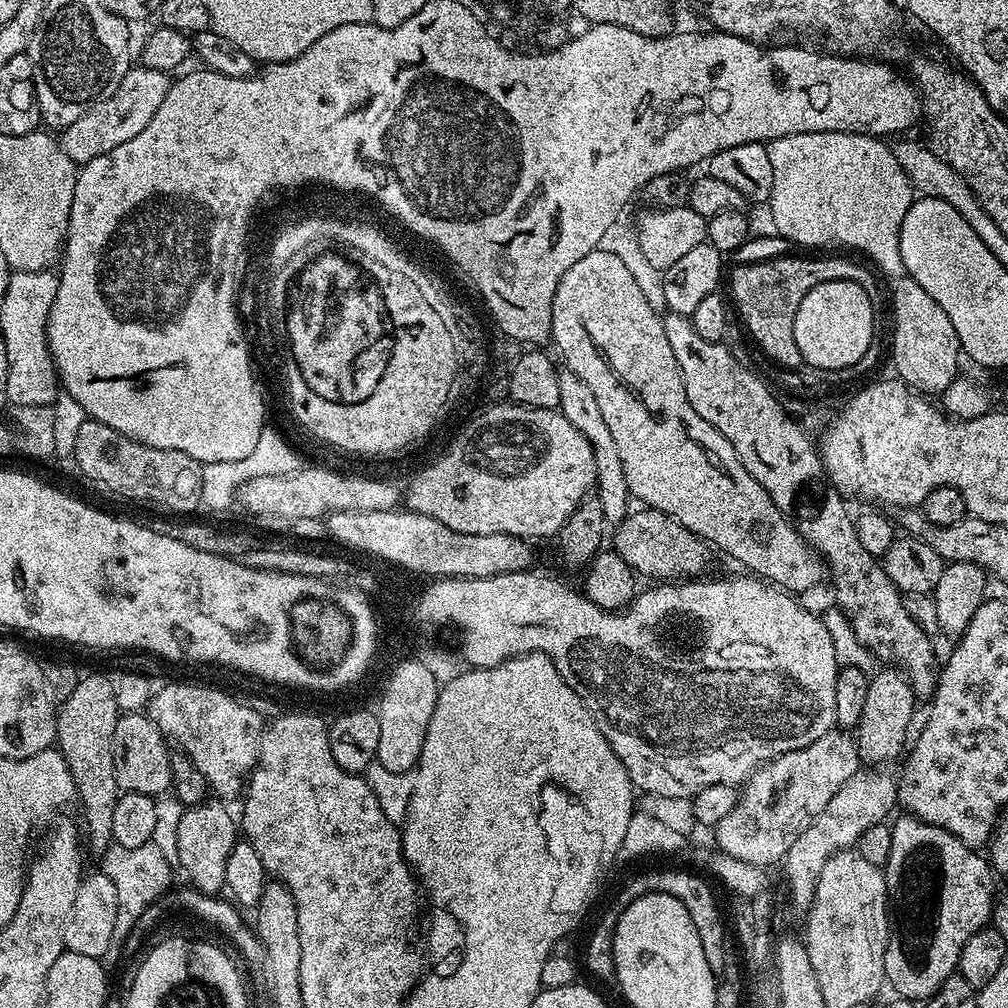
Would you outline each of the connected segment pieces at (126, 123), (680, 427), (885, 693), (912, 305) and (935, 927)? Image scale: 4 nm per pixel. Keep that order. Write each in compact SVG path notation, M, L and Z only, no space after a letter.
M143 66L129 67L118 90L114 90L110 98L106 98L101 104L96 104L86 114L82 114L78 122L63 129L59 137L60 145L77 166L90 162L102 154L110 154L114 146L122 146L122 142L130 142L130 138L135 138L138 134L142 134L142 130L146 130L150 118L158 114L162 98L166 98L169 83L169 73Z
M597 250L594 252L591 252L590 254L586 254L586 258L581 258L579 262L574 262L574 266L570 266L570 270L566 270L566 274L562 274L562 282L558 282L558 290L554 294L554 306L552 307L552 338L551 338L551 343L554 345L555 351L559 353L562 350L566 350L566 352L574 352L574 334L576 336L582 336L582 338L576 338L578 342L584 342L584 336L588 336L588 342L590 342L590 346L592 346L592 350L596 352L596 358L606 366L606 372L626 390L626 394L632 398L632 400L636 400L646 412L648 412L648 416L652 416L652 418L656 418L656 420L660 420L664 426L658 426L660 428L660 438L664 438L662 442L656 442L656 444L652 444L652 446L648 446L648 450L630 450L628 452L628 448L624 448L622 452L618 452L618 458L622 458L622 470L626 470L626 482L628 483L628 491L631 493L633 497L636 496L638 499L641 501L639 502L641 505L647 506L649 508L657 508L662 514L666 514L670 518L674 518L678 522L682 522L682 526L686 526L686 530L690 530L694 535L696 536L701 536L702 539L708 541L709 545L715 546L717 549L718 547L721 548L722 551L725 552L726 555L728 556L733 556L734 559L737 560L738 563L741 564L742 567L741 569L744 570L750 570L751 575L765 581L765 582L771 582L777 586L783 586L789 593L792 594L801 594L800 592L808 592L811 590L811 588L816 588L819 586L820 583L823 582L825 583L826 580L826 565L823 560L820 558L820 553L815 552L812 547L803 540L802 537L798 534L798 530L796 529L795 523L789 517L786 517L782 514L782 510L778 510L778 506L774 506L774 502L770 498L770 494L766 489L762 487L762 485L752 477L752 475L749 474L749 472L746 470L746 466L742 466L742 462L738 458L738 454L734 454L734 446L730 446L730 442L726 442L726 438L719 432L718 430L714 430L714 426L710 426L710 422L706 422L706 418L702 418L702 414L698 414L698 410L694 410L694 406L690 406L690 402L686 398L686 390L684 389L684 383L682 382L682 374L680 373L680 367L678 366L678 362L674 358L674 350L670 350L670 342L666 338L666 330L664 329L664 321L662 319L661 313L656 313L654 309L652 309L652 304L650 301L648 301L648 296L646 293L644 293L644 288L642 285L639 284L638 281L636 281L636 276L634 273L631 272L630 269L628 269L628 264L626 261L623 260L622 257L619 256L618 253L616 252L604 252L605 250Z
M892 666L881 669L877 676L873 675L868 681L862 718L854 729L856 745L860 748L860 759L868 766L884 766L887 760L892 760L900 751L905 751L910 740L908 727L912 724L912 715L915 714L918 703L916 691L910 687L903 672Z
M900 278L893 284L896 284L892 288L892 308L896 311L896 321L892 324L892 364L896 367L895 375L917 393L943 394L957 380L959 372L956 371L962 361L962 349L958 334L954 334L954 325L950 318L946 318L946 310L942 310L942 306L938 306L938 302L934 302L934 298L930 298L930 294L918 286L918 282Z
M900 814L891 821L890 858L882 871L888 887L888 907L890 909L890 931L886 958L884 959L884 979L887 987L893 988L897 997L913 1002L923 1002L933 996L959 969L962 946L970 942L974 934L989 927L994 916L992 900L992 876L994 869L987 859L980 857L975 848L968 848L954 834L945 828L928 824L911 814Z

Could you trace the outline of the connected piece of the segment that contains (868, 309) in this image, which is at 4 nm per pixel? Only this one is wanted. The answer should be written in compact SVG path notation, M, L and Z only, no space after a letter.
M835 280L822 282L810 290L802 298L802 306L798 306L798 314L794 314L794 342L798 342L798 350L802 354L804 363L821 368L833 374L839 374L843 368L856 368L864 355L872 347L872 335L876 332L876 312L874 301L858 286L849 280Z

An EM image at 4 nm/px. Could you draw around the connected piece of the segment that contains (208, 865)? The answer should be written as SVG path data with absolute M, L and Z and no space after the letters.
M208 798L203 803L185 807L178 825L177 860L179 871L188 875L187 883L206 895L217 895L224 888L226 878L226 858L238 842L238 820L231 816L216 798Z

